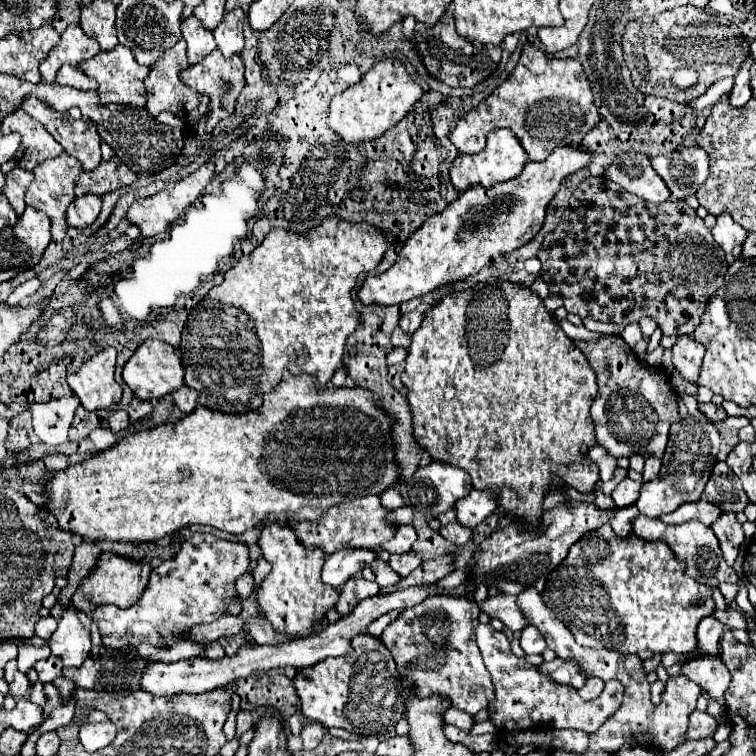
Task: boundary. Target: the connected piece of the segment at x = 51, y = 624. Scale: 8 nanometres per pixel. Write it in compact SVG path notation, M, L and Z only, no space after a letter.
M45 616L45 618L41 618L41 620L35 624L35 634L37 634L41 640L49 640L51 634L55 632L55 628L57 628L57 618Z

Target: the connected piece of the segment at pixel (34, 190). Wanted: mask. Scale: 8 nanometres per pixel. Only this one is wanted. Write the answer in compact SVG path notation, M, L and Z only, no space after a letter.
M63 154L59 158L45 160L45 164L37 166L37 170L33 170L33 174L35 174L35 180L27 188L25 202L27 202L27 206L33 206L33 208L45 212L51 218L51 236L53 236L53 242L61 242L65 238L65 232L67 232L65 212L67 212L69 204L75 200L73 188L75 188L77 176L81 174L81 164L77 164L77 160L73 160L71 156Z

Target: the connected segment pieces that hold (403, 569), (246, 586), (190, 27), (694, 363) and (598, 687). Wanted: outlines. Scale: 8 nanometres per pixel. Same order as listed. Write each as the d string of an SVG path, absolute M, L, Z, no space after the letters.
M409 552L409 554L401 554L401 556L391 556L389 560L389 566L399 572L401 576L407 576L409 572L413 572L415 568L421 566L421 558L415 554L415 552Z
M247 572L247 574L237 582L237 592L239 592L241 598L249 598L249 596L253 594L253 590L255 590L255 582L253 582L251 572Z
M195 16L181 22L181 32L187 42L187 60L191 66L197 64L203 56L207 56L209 52L213 52L217 48L213 34L205 32L201 28L201 22Z
M679 336L671 350L673 350L673 366L681 372L681 376L689 384L697 384L701 362L705 356L703 344L697 344L693 336Z
M589 678L589 680L585 682L585 686L579 690L579 696L585 698L585 700L595 700L601 692L603 692L603 680Z

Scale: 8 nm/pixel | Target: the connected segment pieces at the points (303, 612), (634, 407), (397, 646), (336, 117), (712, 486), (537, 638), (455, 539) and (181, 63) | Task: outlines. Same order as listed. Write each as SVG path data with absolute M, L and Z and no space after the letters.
M277 524L263 528L259 548L263 558L273 566L257 592L261 612L277 632L287 636L311 636L321 616L339 600L339 590L333 590L333 586L323 584L321 580L325 552L321 552L321 548L303 546L291 526Z
M605 336L597 342L575 340L575 344L597 374L599 392L591 406L597 444L607 448L615 458L629 458L633 454L641 454L643 458L663 458L669 426L677 420L677 394L669 384L669 376L663 372L649 374L641 368L637 356L621 336Z
M431 596L425 600L425 620L397 620L393 628L385 628L383 644L391 652L405 686L415 696L445 696L451 706L467 714L487 708L493 700L493 684L473 636L477 618L479 608L467 598Z
M381 60L373 64L373 68L361 78L361 82L331 100L327 126L335 130L345 144L375 140L389 128L393 128L401 118L405 118L421 96L421 86L409 78L405 66L399 60Z
M727 462L715 464L703 496L721 508L727 508L727 504L731 504L731 502L739 502L739 512L749 502L749 498L745 496L745 490L741 488L741 480L737 480L737 476L733 476Z
M527 626L521 632L521 648L525 650L525 654L541 654L547 648L547 644L545 644L543 636L537 632L537 628Z
M449 522L447 526L441 526L439 534L443 538L447 538L449 542L457 544L457 546L463 546L469 540L473 540L473 530L467 528L467 526L463 526L463 524L457 524L457 522Z
M179 40L173 48L169 48L169 52L165 52L165 56L161 56L161 60L157 60L151 66L149 76L145 78L145 88L147 88L147 112L151 116L157 116L159 112L173 112L179 118L185 118L185 124L193 126L199 118L205 118L207 108L209 108L209 98L201 96L197 92L193 92L191 88L187 88L181 80L179 80L179 72L183 68L187 68L187 60L185 60L185 42Z

